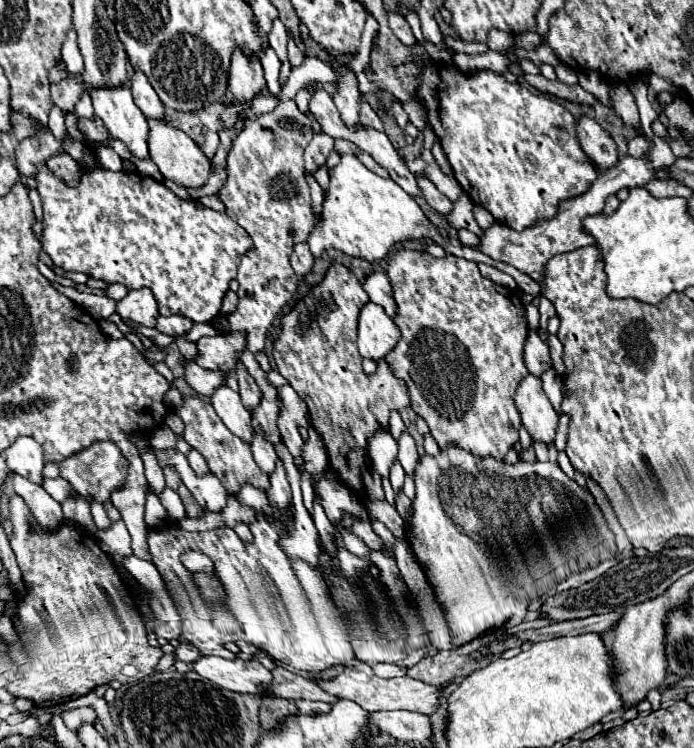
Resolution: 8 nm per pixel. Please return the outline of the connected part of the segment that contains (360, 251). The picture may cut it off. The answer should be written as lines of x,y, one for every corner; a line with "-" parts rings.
341,156
341,162
329,170
329,190
323,192
323,210
317,214
317,222
307,238
309,250
313,256
321,256
321,252
329,248
337,248
347,256
365,258
369,262
383,260
389,248
403,240
419,240
419,238
435,238
435,226
423,216
419,204
409,196
403,188
399,188
393,180
385,180
371,170
367,170
355,156

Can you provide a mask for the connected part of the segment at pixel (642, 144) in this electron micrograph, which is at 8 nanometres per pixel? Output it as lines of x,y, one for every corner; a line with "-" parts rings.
637,136
637,138
629,140
629,154
633,158
645,156
649,150
651,150
651,142
647,142
647,138
643,138
643,136

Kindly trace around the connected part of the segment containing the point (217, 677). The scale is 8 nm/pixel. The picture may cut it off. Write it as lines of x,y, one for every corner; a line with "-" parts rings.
201,656
193,664
195,672
213,684
233,690
233,692
257,692
271,682
271,672
255,660
241,658
221,658
221,656

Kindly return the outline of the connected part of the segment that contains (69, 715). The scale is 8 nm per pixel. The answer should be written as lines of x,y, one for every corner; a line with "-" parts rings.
65,708
63,712
61,712
61,718
63,718
63,722
65,722
65,726
71,730
71,732
75,732
81,724
85,724
85,722
95,722
95,712
93,712
93,708

